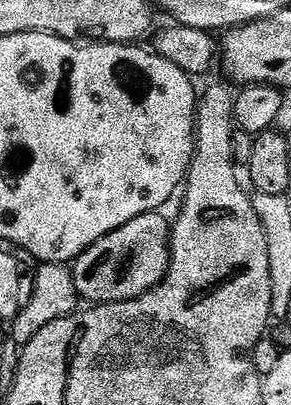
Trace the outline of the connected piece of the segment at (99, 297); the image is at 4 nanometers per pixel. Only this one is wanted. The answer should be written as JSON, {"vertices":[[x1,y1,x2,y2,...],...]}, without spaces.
{"vertices":[[161,212,140,215,132,219,132,223,124,223,116,231,104,235,88,251,80,254,77,261,73,262,72,272,76,291,79,298,86,303,109,303,112,301,130,301,134,297,144,295,150,289,155,289,166,278,166,272,170,266,170,231,172,228,169,220,162,218]]}

